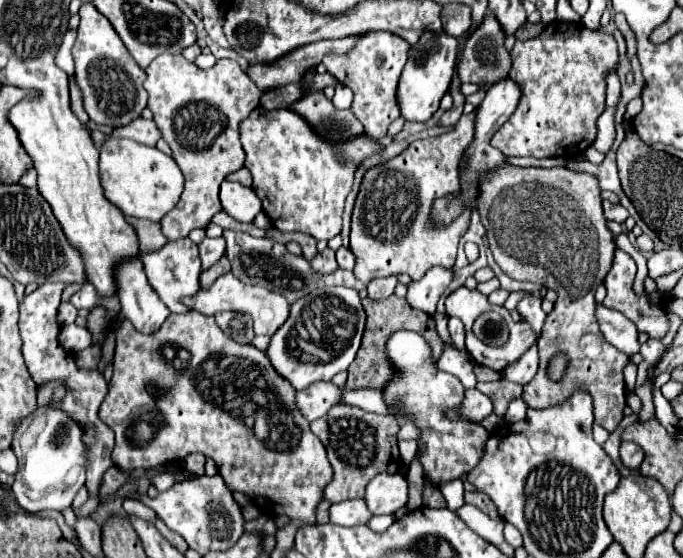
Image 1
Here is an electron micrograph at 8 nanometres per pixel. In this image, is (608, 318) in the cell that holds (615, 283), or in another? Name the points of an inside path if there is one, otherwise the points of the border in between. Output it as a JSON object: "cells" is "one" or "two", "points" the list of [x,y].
{"cells":"two","points":[[602,304],[604,304],[604,307],[608,307],[608,309],[615,309],[617,312],[625,315],[630,321],[633,321],[639,332]]}

